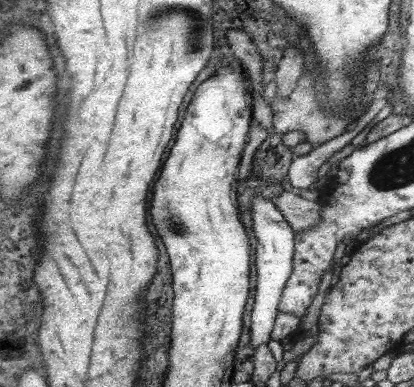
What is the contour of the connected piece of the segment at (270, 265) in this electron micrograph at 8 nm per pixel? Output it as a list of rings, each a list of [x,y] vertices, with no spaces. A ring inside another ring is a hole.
[[[255,195],[252,199],[252,221],[257,239],[256,270],[257,283],[255,305],[251,312],[251,344],[256,348],[261,344],[268,344],[272,340],[272,330],[276,318],[280,314],[280,301],[283,299],[283,290],[287,287],[295,270],[296,235],[290,221],[274,202],[264,200],[262,196]]]

